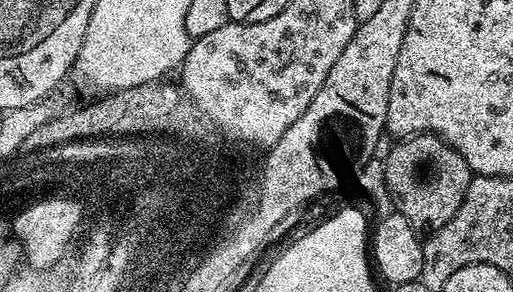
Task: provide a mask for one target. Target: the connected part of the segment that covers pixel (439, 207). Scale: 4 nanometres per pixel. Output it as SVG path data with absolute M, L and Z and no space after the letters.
M416 134L395 143L396 147L383 159L386 188L392 197L395 213L406 216L417 232L442 228L446 220L462 208L466 188L473 178L466 160L437 134Z

